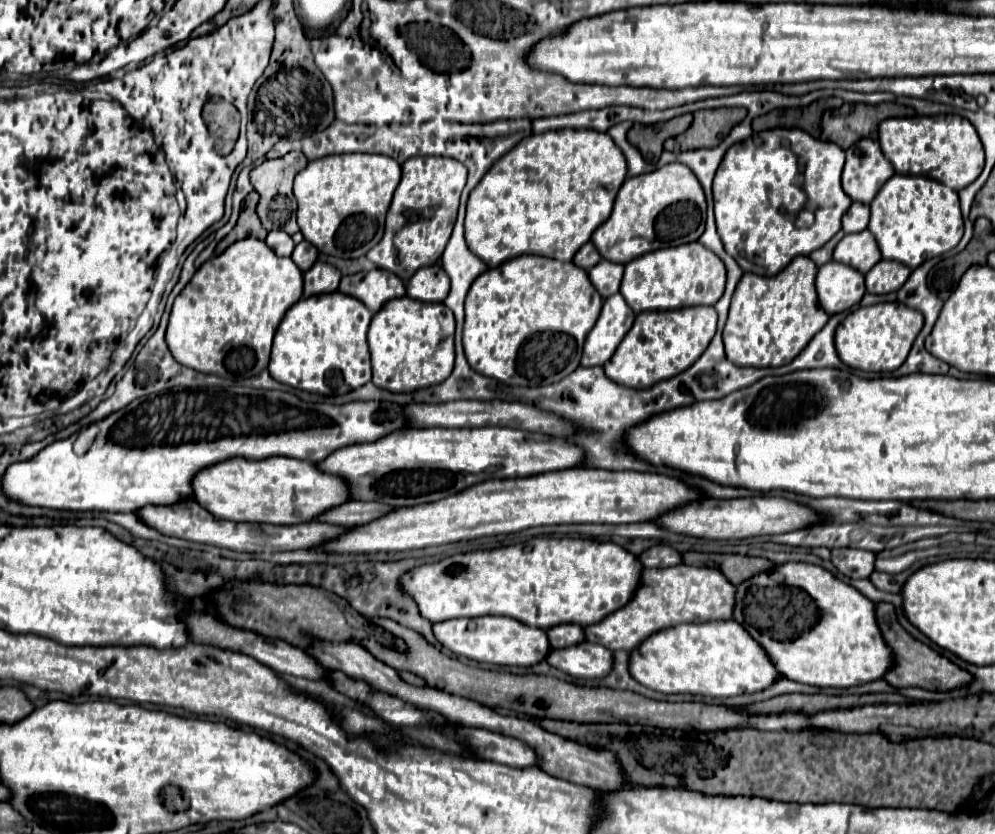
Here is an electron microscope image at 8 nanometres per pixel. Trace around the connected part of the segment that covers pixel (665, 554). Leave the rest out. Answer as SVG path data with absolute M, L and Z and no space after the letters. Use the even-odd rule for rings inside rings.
M654 545L638 555L638 561L644 567L674 567L682 563L682 557L670 545Z

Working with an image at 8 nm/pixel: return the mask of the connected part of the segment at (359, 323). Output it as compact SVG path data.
M340 291L300 299L292 305L276 335L270 355L270 375L290 387L320 395L344 395L370 381L366 331L372 313L358 299Z

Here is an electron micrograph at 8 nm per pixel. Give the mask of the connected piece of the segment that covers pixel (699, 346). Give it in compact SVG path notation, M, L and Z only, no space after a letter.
M682 307L672 311L644 311L636 315L636 325L628 331L622 345L616 349L612 361L604 365L606 375L632 389L648 389L658 381L672 379L686 371L708 347L716 333L714 307Z

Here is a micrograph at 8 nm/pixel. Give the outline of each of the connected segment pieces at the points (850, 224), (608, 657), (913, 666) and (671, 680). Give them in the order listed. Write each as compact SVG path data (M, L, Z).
M852 203L850 209L842 217L842 229L844 229L844 233L864 231L866 225L868 225L868 217L870 217L870 207L868 205L864 205L864 203Z
M582 641L572 647L552 649L552 653L548 653L548 663L572 677L600 679L612 669L612 651Z
M876 603L876 621L878 621L880 633L886 641L886 645L894 651L894 665L884 675L884 679L892 687L922 687L922 689L930 689L930 691L950 691L954 687L968 685L972 681L972 677L966 671L962 671L960 667L950 663L946 657L932 651L928 645L910 637L904 631L904 627L898 623L894 607L890 603Z
M734 619L710 621L708 625L676 625L668 633L656 633L640 649L632 649L628 671L638 683L660 693L696 693L710 697L762 691L780 677L764 649Z

